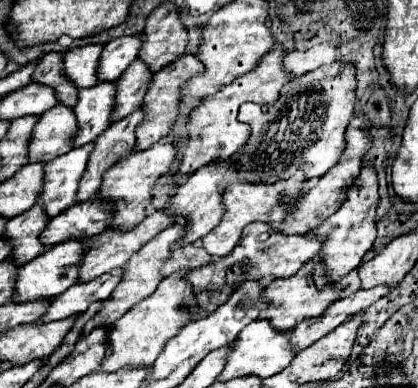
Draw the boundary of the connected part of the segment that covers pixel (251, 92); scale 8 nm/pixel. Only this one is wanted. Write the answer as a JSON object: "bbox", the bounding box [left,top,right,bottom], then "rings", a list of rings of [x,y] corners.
{"bbox":[174,49,290,185],"rings":[[[272,49],[264,59],[260,59],[260,67],[256,71],[248,71],[248,75],[240,75],[240,79],[234,79],[228,87],[222,87],[216,95],[204,97],[188,115],[186,121],[186,133],[188,133],[188,145],[182,155],[182,163],[178,171],[174,173],[174,185],[184,185],[186,175],[192,175],[196,169],[208,165],[208,163],[220,163],[224,159],[230,159],[250,137],[250,125],[240,123],[236,119],[238,107],[246,101],[270,105],[278,99],[280,89],[290,81],[290,75],[282,69],[282,49]]]}

